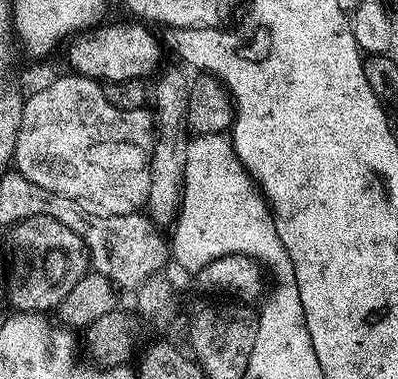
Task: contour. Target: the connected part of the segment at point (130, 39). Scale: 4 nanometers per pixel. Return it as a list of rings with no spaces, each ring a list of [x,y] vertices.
[[[123,24],[117,26],[96,25],[90,30],[74,35],[67,50],[67,62],[74,73],[81,77],[93,78],[100,84],[120,82],[121,80],[146,79],[146,74],[154,75],[159,64],[161,42],[149,33]]]

